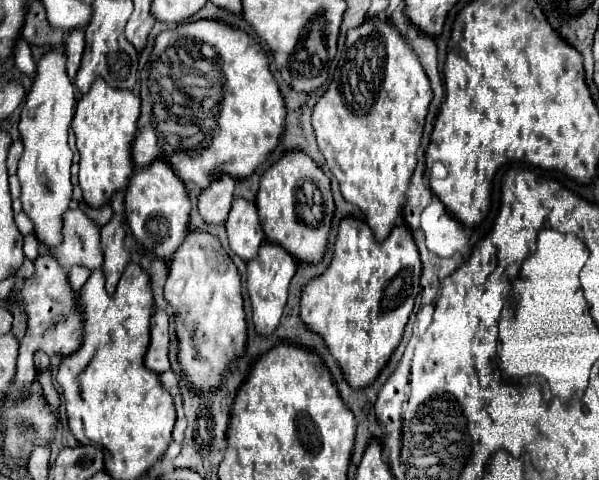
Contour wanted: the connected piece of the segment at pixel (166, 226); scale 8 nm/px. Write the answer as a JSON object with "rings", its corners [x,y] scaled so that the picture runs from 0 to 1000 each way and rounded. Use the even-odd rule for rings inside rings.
{"rings":[[[257,333],[250,346],[227,354],[207,400],[207,450],[224,496],[270,542],[284,542],[314,483],[317,417],[307,379],[274,333]]]}

